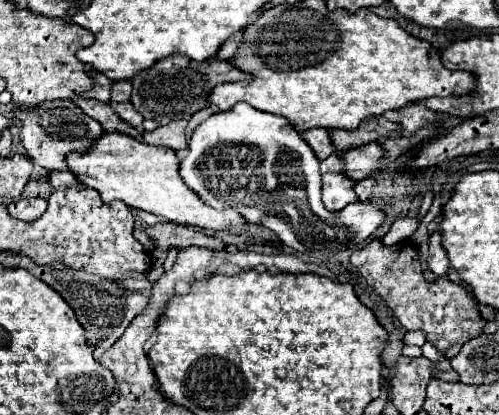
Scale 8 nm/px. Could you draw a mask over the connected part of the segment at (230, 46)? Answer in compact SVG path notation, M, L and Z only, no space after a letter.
M229 38L221 46L221 49L218 51L215 56L216 59L226 60L234 56L238 51L241 44L241 40Z

